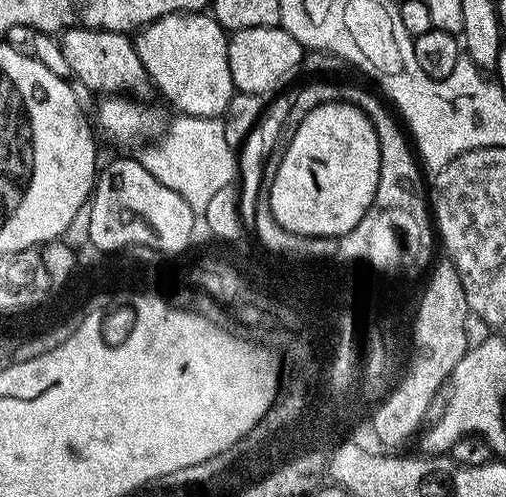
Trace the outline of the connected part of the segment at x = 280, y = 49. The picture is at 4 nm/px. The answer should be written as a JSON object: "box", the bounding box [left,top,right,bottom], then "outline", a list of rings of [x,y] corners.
{"box":[225,25,304,95],"outline":[[[281,25],[235,31],[225,46],[228,49],[230,82],[244,93],[266,95],[277,92],[286,83],[285,79],[302,66],[304,48]]]}

